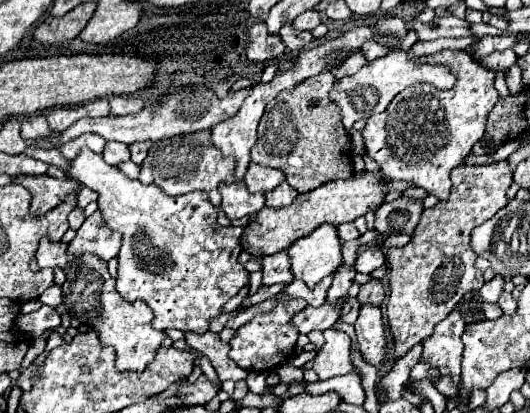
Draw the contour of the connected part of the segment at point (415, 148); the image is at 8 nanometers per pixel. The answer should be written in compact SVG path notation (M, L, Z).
M439 51L435 55L429 57L417 57L416 64L439 64L449 67L449 71L457 77L457 83L453 85L453 89L449 91L441 91L441 89L433 89L433 85L421 83L421 85L413 85L409 89L405 89L403 93L399 93L387 107L385 113L381 115L371 115L367 119L363 133L365 139L365 151L371 159L375 159L383 171L383 175L387 179L405 179L415 183L417 187L423 187L427 193L435 195L437 199L447 199L449 191L451 191L451 171L463 161L465 155L471 153L471 147L475 145L475 141L479 141L485 133L485 123L487 123L487 115L491 113L491 109L495 107L495 103L499 101L497 89L493 87L495 83L495 71L483 67L479 61L475 61L471 55L467 55L465 51Z

